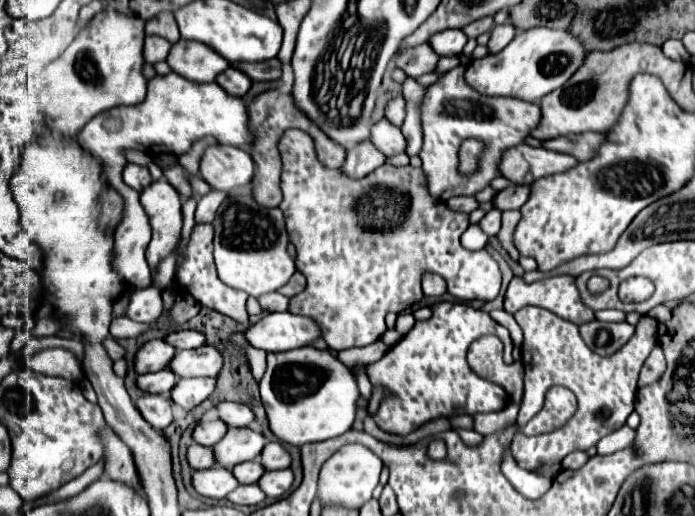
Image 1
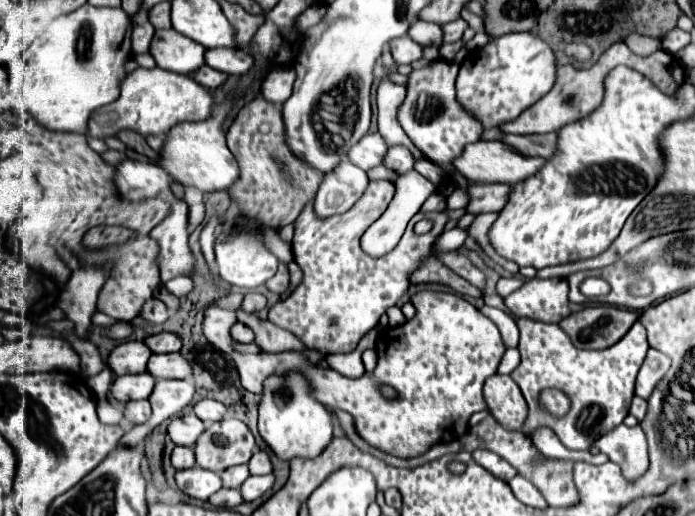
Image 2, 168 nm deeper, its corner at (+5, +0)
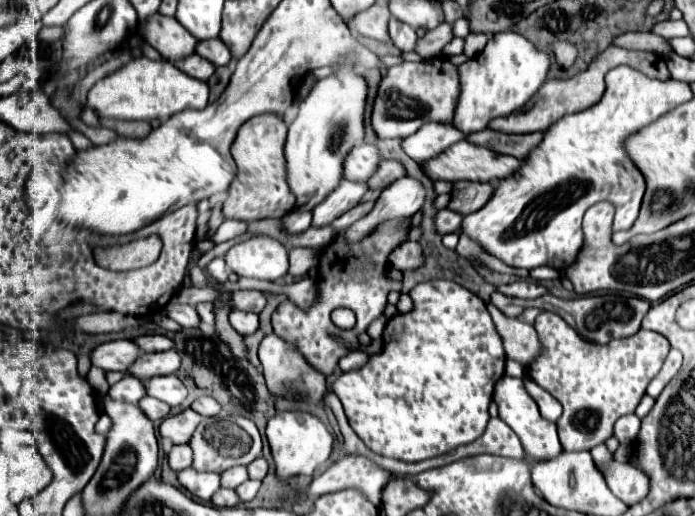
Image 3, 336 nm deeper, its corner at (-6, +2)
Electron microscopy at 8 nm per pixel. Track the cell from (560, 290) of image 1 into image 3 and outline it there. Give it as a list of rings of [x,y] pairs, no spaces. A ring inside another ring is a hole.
[[[515,281],[509,285],[501,285],[499,291],[511,297],[519,297],[519,299],[535,299],[535,297],[541,297],[547,289],[545,285],[535,283],[535,281]]]

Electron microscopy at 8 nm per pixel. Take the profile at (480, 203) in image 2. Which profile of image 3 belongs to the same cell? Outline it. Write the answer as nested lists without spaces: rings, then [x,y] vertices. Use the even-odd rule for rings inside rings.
[[[457,181],[453,189],[453,199],[449,209],[469,215],[483,209],[495,193],[493,183],[473,183],[473,181]]]

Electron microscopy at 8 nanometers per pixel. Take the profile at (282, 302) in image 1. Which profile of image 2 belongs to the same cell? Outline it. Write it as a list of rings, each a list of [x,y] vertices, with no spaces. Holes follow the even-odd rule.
[[[246,293],[242,299],[242,305],[240,305],[240,309],[248,311],[248,313],[258,313],[264,307],[266,307],[266,297],[260,293]]]

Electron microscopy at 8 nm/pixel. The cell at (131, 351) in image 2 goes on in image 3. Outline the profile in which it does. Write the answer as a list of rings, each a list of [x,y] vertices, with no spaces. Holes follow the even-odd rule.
[[[109,341],[91,351],[91,363],[103,371],[127,373],[129,367],[143,355],[135,341]]]

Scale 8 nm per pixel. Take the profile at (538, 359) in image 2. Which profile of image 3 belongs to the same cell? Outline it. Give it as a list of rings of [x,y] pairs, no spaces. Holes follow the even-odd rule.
[[[547,311],[539,313],[535,329],[541,351],[529,363],[527,375],[563,405],[557,429],[565,451],[589,451],[605,443],[613,435],[615,421],[635,413],[649,381],[659,373],[669,353],[669,341],[647,329],[607,345],[583,341],[559,315]]]

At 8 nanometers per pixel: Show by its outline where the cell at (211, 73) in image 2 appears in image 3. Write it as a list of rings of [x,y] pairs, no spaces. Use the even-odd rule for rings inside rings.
[[[197,53],[191,55],[187,61],[179,61],[177,65],[181,71],[187,71],[187,75],[201,79],[201,81],[209,81],[209,77],[215,73],[215,65],[209,63],[207,59],[199,57]]]

